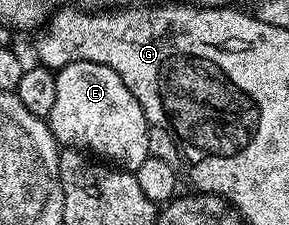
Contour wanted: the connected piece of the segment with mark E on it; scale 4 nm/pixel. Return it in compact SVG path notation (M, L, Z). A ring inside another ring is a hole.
M68 62L68 66L54 72L54 77L56 102L52 105L52 114L48 118L48 123L59 145L85 150L123 170L138 168L140 162L150 157L148 134L151 123L147 120L144 110L140 110L140 102L132 98L132 90L124 86L116 70L108 70L108 66L100 66L100 62Z

